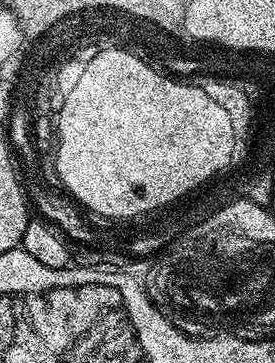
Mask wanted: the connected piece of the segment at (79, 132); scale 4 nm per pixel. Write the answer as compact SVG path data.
M102 52L99 60L82 65L75 85L67 92L63 105L59 108L57 127L61 130L61 151L58 166L65 186L75 188L83 201L91 204L91 208L99 208L99 212L111 212L111 216L131 216L131 212L143 212L143 208L155 208L155 204L163 204L163 200L171 200L171 196L179 196L183 188L191 188L191 184L199 184L199 180L211 175L227 160L227 152L231 152L231 120L223 116L223 108L219 108L219 98L212 102L207 100L210 91L199 89L195 84L182 84L179 78L160 78L155 76L152 68L145 67L145 62L131 60L131 55L124 52Z

